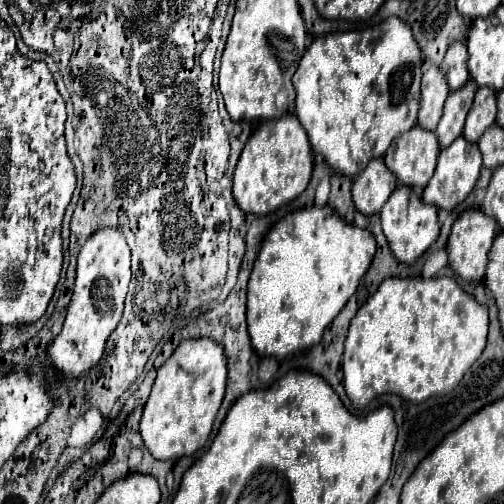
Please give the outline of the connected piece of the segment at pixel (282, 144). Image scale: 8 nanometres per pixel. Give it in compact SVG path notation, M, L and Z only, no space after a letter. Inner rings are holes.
M284 114L278 120L266 120L246 142L234 170L234 198L246 214L264 216L282 204L298 198L312 176L314 156L308 136L296 116Z

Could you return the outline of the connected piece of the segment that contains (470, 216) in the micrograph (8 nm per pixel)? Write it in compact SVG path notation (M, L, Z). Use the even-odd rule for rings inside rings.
M480 210L462 212L448 238L448 264L464 280L482 280L496 236L496 220Z

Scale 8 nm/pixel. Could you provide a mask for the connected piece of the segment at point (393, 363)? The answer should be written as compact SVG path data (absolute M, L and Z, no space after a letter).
M386 278L350 322L342 358L346 394L356 408L364 408L374 396L386 392L400 394L408 402L424 402L436 394L448 394L482 354L486 336L488 308L466 294L454 278Z

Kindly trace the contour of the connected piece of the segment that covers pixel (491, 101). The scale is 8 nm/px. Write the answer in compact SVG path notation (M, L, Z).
M488 86L478 88L474 104L468 112L466 126L464 126L464 138L470 142L476 142L488 126L492 126L496 120L496 92Z

